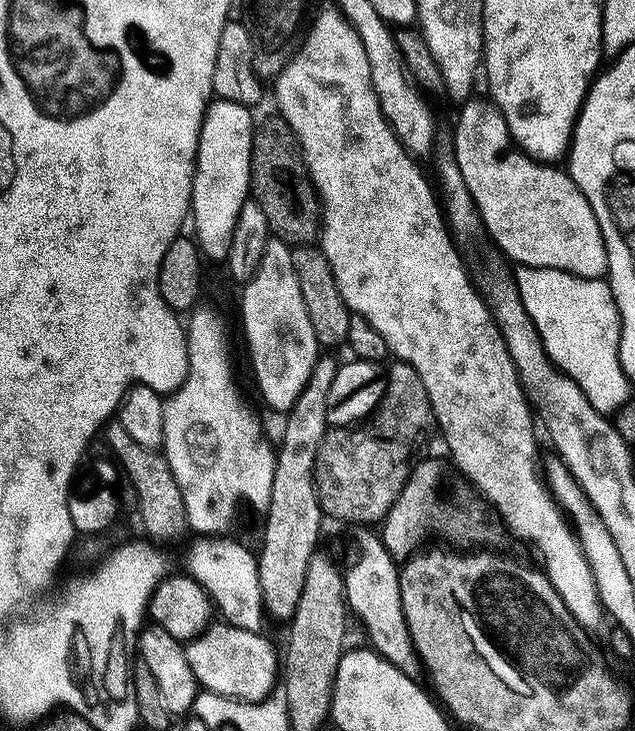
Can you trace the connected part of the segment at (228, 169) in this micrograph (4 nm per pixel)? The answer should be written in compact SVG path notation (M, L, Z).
M217 99L209 103L196 150L196 173L192 183L191 219L196 219L195 239L209 261L227 261L232 255L236 227L252 191L253 109L238 102Z

